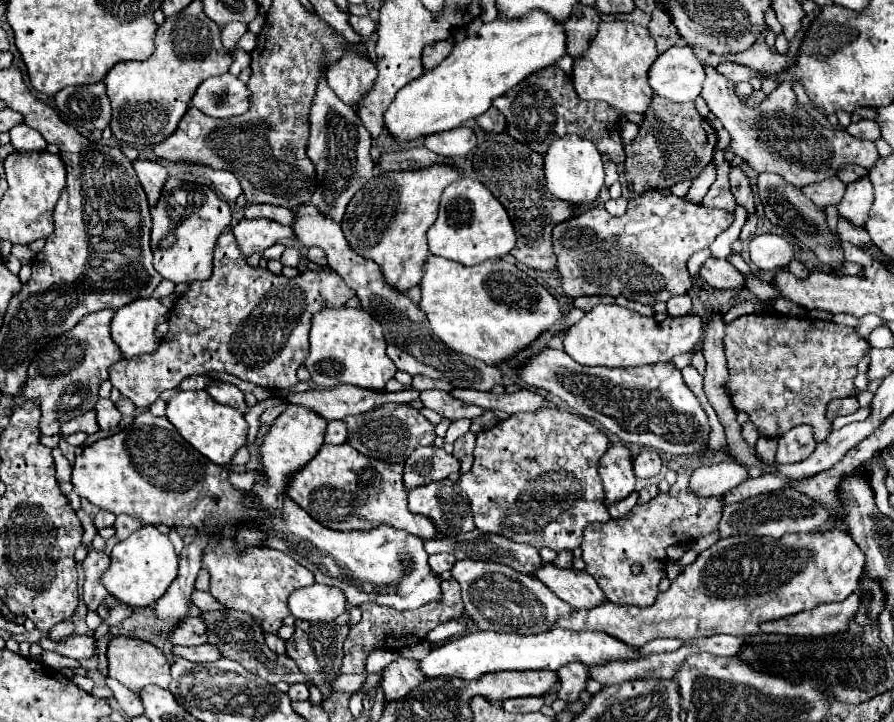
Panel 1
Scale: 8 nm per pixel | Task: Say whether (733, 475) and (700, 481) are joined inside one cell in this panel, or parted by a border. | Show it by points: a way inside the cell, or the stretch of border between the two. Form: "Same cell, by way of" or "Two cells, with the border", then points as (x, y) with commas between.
Same cell, by way of (716, 474)

